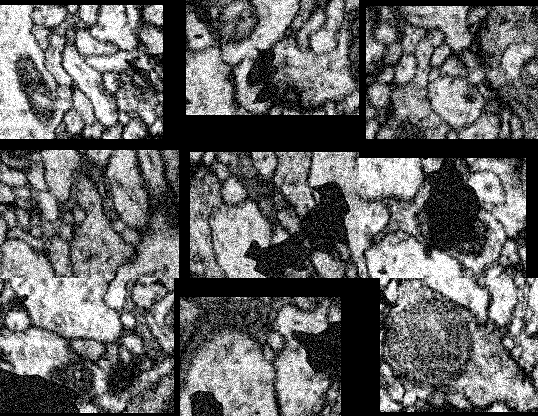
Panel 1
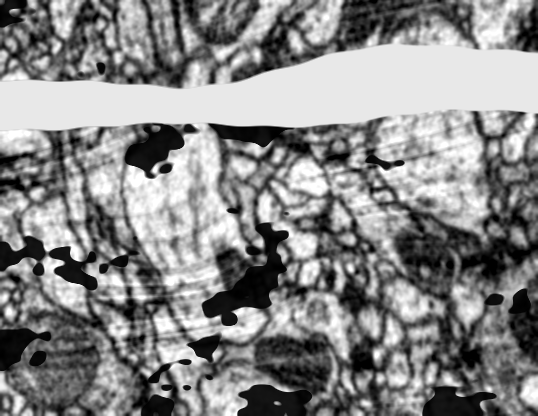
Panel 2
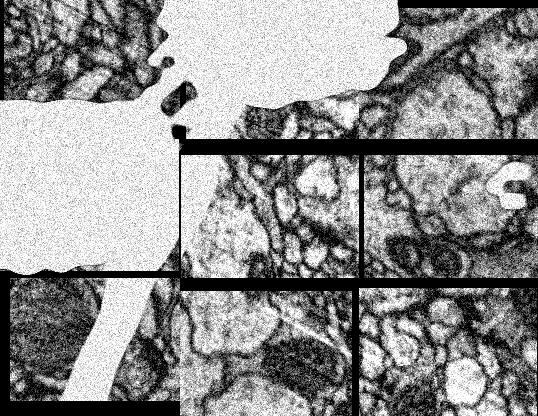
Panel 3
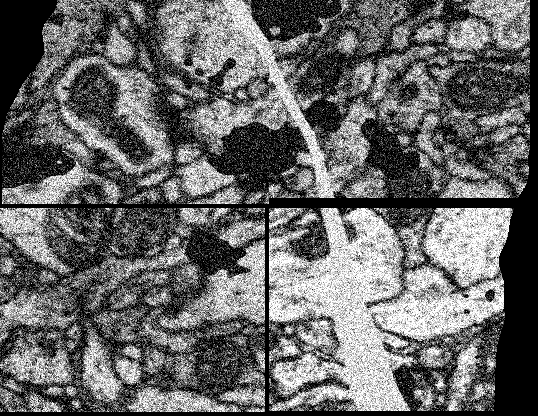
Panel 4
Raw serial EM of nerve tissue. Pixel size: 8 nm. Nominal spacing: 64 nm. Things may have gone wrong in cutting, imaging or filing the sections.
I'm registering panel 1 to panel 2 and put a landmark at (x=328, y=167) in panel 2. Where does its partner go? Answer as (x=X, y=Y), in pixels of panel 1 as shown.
(x=133, y=12)

